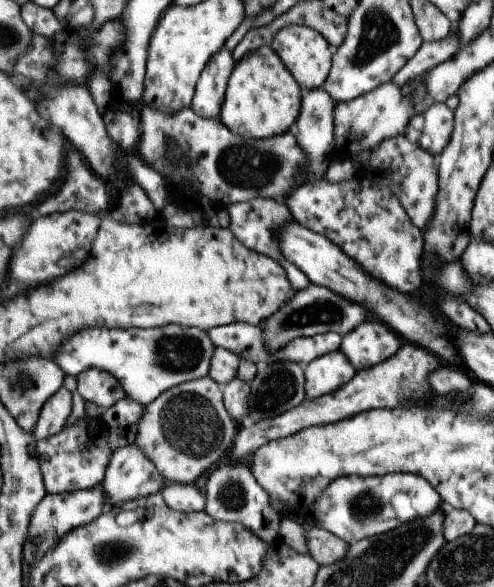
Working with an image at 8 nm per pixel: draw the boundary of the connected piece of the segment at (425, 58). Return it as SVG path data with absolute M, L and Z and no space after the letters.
M458 32L448 34L442 40L424 42L414 56L392 77L391 82L401 87L409 80L418 78L437 64L452 58L461 48Z

